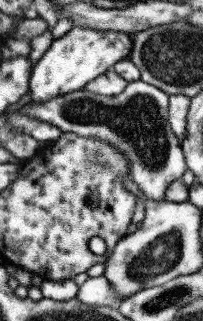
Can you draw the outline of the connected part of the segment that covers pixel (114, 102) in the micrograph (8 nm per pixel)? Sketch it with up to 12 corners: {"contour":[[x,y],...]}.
{"contour":[[140,78],[16,110],[117,148],[127,175],[165,201],[187,170],[168,94]]}

